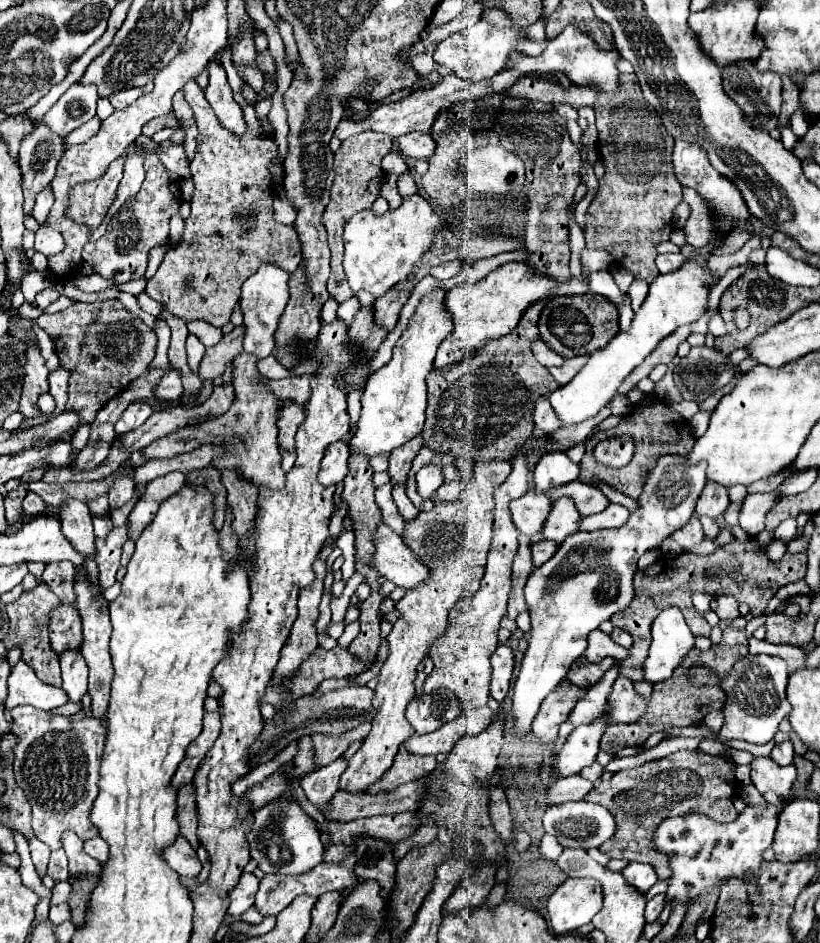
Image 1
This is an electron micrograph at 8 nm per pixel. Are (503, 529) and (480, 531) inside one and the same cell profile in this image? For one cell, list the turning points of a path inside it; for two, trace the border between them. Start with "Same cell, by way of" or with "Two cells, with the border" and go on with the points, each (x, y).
Two cells, with the border (486, 568), (487, 555), (493, 536), (493, 513), (495, 510), (493, 495), (498, 486), (501, 486), (512, 473), (513, 466), (511, 461)

